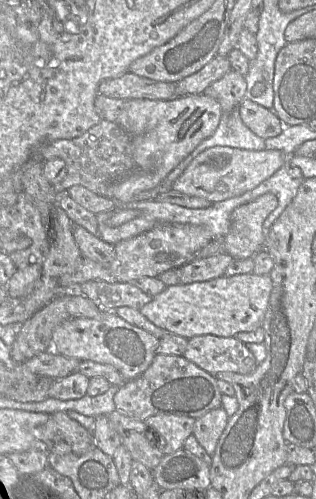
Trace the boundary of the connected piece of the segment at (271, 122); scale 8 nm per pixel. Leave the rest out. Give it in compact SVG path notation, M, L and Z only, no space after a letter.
M244 99L237 108L243 123L258 137L265 139L279 136L282 121L273 110Z

